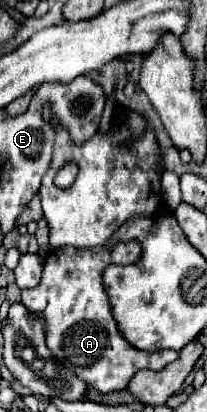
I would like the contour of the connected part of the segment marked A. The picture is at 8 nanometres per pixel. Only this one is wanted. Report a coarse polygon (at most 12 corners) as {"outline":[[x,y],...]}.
{"outline":[[58,248],[22,304],[46,344],[100,394],[162,370],[176,350],[136,350],[118,330],[102,270],[142,256]]}

